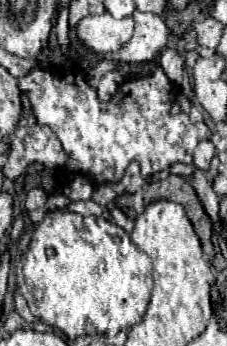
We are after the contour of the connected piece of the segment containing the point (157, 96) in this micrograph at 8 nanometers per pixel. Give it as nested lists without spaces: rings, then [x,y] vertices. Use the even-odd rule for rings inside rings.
[[[160,66],[144,78],[126,80],[108,102],[100,102],[96,90],[86,82],[84,72],[52,74],[32,68],[18,80],[20,92],[28,96],[32,114],[40,126],[50,126],[68,154],[70,174],[82,174],[92,184],[116,184],[130,162],[138,162],[142,176],[166,170],[176,162],[192,164],[192,152],[198,142],[210,138],[204,122],[192,124],[188,114],[170,114],[174,104],[174,84]]]

